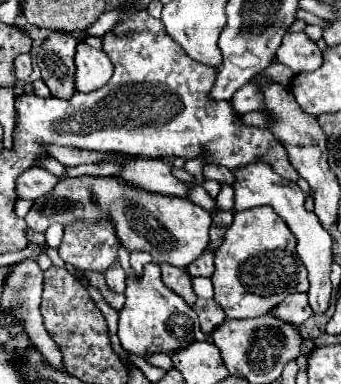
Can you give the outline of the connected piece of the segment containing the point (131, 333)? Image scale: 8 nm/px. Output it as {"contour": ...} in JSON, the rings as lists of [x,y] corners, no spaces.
{"contour":[[[120,249],[120,265],[126,273],[126,291],[124,291],[124,307],[120,311],[118,321],[118,337],[126,351],[144,357],[148,353],[168,353],[176,351],[190,341],[204,341],[206,335],[200,331],[200,323],[196,319],[194,307],[190,307],[180,295],[168,289],[160,279],[160,267],[156,263],[146,263],[142,275],[136,275],[128,261],[128,251]]]}

